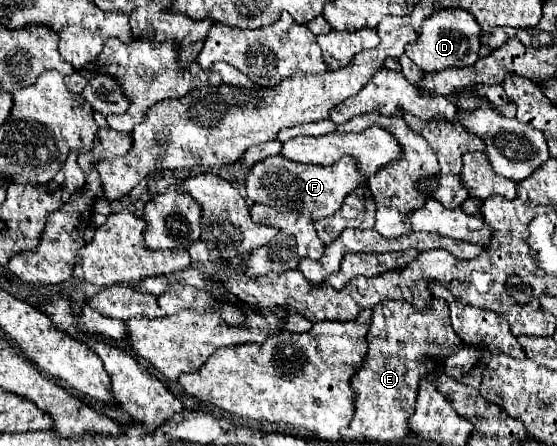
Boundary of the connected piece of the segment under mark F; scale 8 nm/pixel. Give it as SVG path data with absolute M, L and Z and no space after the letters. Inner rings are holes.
M277 154L251 166L245 176L245 192L251 202L291 210L307 208L313 220L321 220L335 214L343 204L345 196L363 184L365 180L363 176L359 176L359 170L355 168L355 162L349 156L343 156L333 166L313 166L313 164L305 166Z

